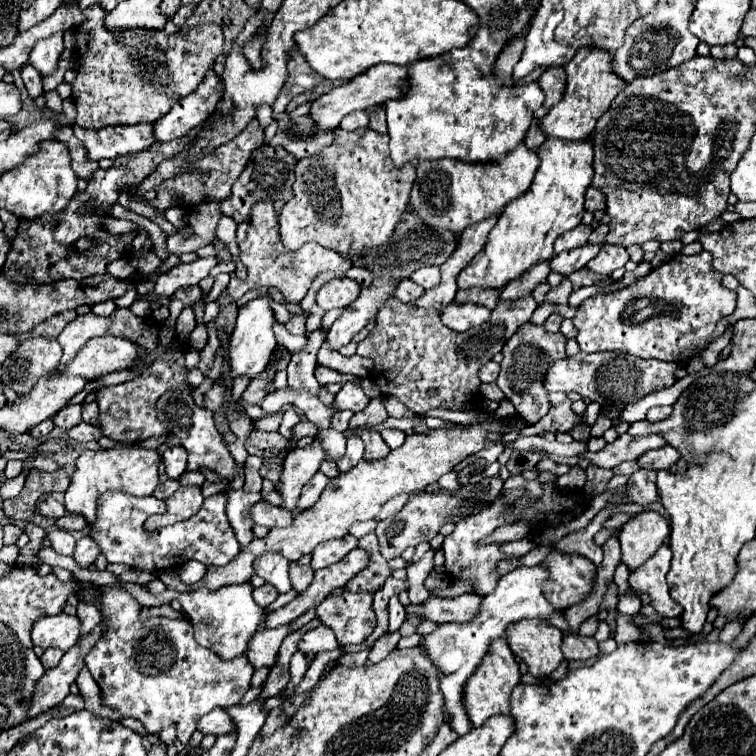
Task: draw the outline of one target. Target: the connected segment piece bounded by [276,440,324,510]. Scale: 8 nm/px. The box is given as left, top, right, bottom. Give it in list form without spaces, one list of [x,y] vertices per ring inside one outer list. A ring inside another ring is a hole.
[[[314,440],[306,448],[296,448],[290,452],[290,456],[284,460],[280,484],[276,488],[276,492],[282,498],[282,508],[286,510],[296,508],[304,484],[318,472],[322,462],[324,462],[324,450],[320,448],[318,440]]]

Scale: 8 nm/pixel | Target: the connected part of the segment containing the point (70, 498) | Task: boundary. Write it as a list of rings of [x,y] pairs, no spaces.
[[[110,448],[110,450],[84,450],[76,460],[76,472],[72,474],[72,484],[66,490],[64,506],[70,514],[80,514],[88,524],[96,520],[96,502],[100,494],[108,490],[120,490],[132,496],[152,496],[158,486],[158,462],[156,450],[142,448]]]

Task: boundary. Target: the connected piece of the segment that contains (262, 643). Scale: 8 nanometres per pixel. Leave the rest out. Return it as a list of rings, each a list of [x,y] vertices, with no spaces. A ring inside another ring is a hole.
[[[316,608],[304,612],[300,618],[292,620],[290,624],[284,624],[284,626],[278,626],[278,628],[272,628],[272,630],[258,630],[256,636],[252,636],[252,644],[248,646],[248,660],[252,664],[254,670],[260,670],[260,668],[272,668],[274,666],[274,660],[278,656],[278,648],[282,644],[282,640],[302,628],[304,624],[308,624],[312,618],[316,618]]]

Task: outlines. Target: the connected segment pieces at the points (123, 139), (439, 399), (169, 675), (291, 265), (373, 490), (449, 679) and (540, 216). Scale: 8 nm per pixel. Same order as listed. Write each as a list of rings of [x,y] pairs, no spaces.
[[[74,124],[72,128],[74,136],[88,150],[88,160],[128,156],[142,152],[144,148],[154,144],[152,124],[136,124],[136,126],[120,126],[104,130],[86,130]]]
[[[392,296],[392,300],[384,304],[384,308],[380,310],[380,316],[376,316],[376,326],[370,330],[370,334],[362,342],[358,342],[358,354],[372,360],[370,380],[378,386],[378,390],[382,392],[382,398],[396,396],[402,404],[406,404],[418,416],[432,408],[446,408],[446,410],[462,412],[468,400],[480,400],[478,370],[482,368],[482,364],[490,362],[494,354],[502,352],[502,346],[516,332],[516,328],[530,320],[534,308],[536,308],[536,302],[532,296],[518,300],[518,302],[498,304],[492,310],[490,320],[484,322],[482,326],[466,330],[466,332],[454,332],[444,326],[440,312],[436,308],[412,306]]]
[[[102,586],[102,588],[100,588],[100,594],[104,596],[104,600],[100,602],[100,608],[98,608],[98,610],[100,610],[100,614],[102,614],[106,620],[108,620],[108,618],[110,618],[110,620],[106,622],[106,632],[104,632],[102,640],[100,640],[100,642],[90,650],[90,654],[86,656],[86,666],[88,666],[88,670],[92,672],[94,680],[98,682],[100,690],[102,690],[102,702],[104,702],[104,704],[118,708],[124,716],[132,716],[132,718],[140,720],[140,722],[144,724],[144,728],[146,728],[150,734],[162,732],[164,728],[168,728],[168,726],[174,724],[174,726],[176,726],[176,732],[178,732],[176,738],[182,742],[182,746],[188,746],[188,744],[190,744],[190,736],[192,736],[192,732],[196,730],[196,724],[198,724],[198,720],[200,720],[204,714],[208,714],[212,708],[218,708],[218,706],[220,706],[220,708],[230,708],[230,706],[238,704],[240,698],[248,692],[248,688],[250,688],[250,678],[252,678],[254,670],[250,668],[246,656],[240,656],[240,658],[230,660],[230,662],[220,660],[212,650],[200,646],[200,644],[194,640],[192,624],[186,622],[186,620],[168,620],[168,618],[148,618],[148,620],[140,620],[140,616],[138,616],[140,604],[138,604],[122,586]]]
[[[260,202],[252,210],[252,224],[248,226],[246,240],[238,248],[240,248],[240,260],[248,268],[248,278],[246,280],[230,280],[228,282],[226,292],[230,294],[232,300],[242,298],[252,288],[260,288],[260,286],[270,288],[270,286],[276,286],[278,290],[282,290],[282,294],[284,294],[284,298],[288,302],[300,302],[304,298],[304,294],[308,292],[312,280],[320,272],[326,272],[326,270],[346,272],[352,266],[350,260],[344,260],[340,254],[336,254],[336,252],[332,252],[332,250],[328,250],[328,248],[324,248],[324,246],[320,246],[316,242],[304,244],[296,252],[288,252],[282,246],[282,240],[280,240],[278,216],[274,212],[274,206],[268,204],[268,202]]]
[[[484,422],[484,424],[470,424],[470,426],[458,426],[450,432],[446,430],[428,430],[424,434],[410,434],[406,436],[406,442],[392,450],[390,456],[384,460],[368,462],[362,460],[352,472],[340,472],[324,492],[320,494],[320,500],[308,508],[294,512],[294,520],[286,528],[272,528],[268,536],[254,538],[246,548],[240,550],[240,554],[228,562],[226,566],[208,566],[206,576],[196,582],[196,586],[188,586],[180,580],[180,568],[166,568],[158,574],[158,578],[176,592],[190,592],[200,586],[206,586],[208,590],[218,590],[230,584],[244,584],[250,582],[250,578],[256,574],[254,560],[262,556],[264,552],[278,552],[286,560],[296,562],[304,554],[310,554],[320,542],[332,540],[332,538],[344,538],[354,522],[372,520],[378,516],[382,504],[386,504],[392,496],[398,496],[402,492],[422,492],[428,484],[438,482],[440,476],[450,472],[456,464],[460,464],[466,456],[472,456],[484,448],[484,440],[498,440],[504,432],[504,422]]]
[[[542,564],[520,566],[520,568],[504,574],[500,578],[498,586],[494,588],[494,592],[484,596],[480,614],[476,620],[464,622],[464,624],[442,624],[436,632],[424,636],[424,640],[420,642],[420,646],[424,646],[424,650],[428,650],[428,656],[432,656],[432,662],[436,666],[440,666],[440,672],[442,672],[440,688],[444,692],[446,710],[450,714],[450,726],[460,736],[464,736],[468,730],[472,730],[472,722],[470,722],[470,718],[466,714],[466,706],[464,706],[464,684],[476,672],[476,668],[482,664],[484,656],[490,650],[490,642],[496,638],[504,638],[510,622],[518,622],[524,618],[550,620],[554,614],[564,614],[564,610],[554,608],[548,602],[546,594],[542,592],[542,584],[548,580],[550,580],[550,572]]]
[[[546,140],[538,148],[538,158],[540,158],[540,168],[536,170],[532,188],[520,200],[512,200],[508,208],[498,216],[496,226],[488,234],[488,242],[482,248],[482,252],[458,274],[458,288],[466,290],[472,286],[478,288],[504,288],[508,282],[520,278],[524,270],[538,262],[548,262],[554,258],[554,240],[562,236],[564,232],[574,230],[584,216],[584,192],[592,182],[592,142],[583,141],[564,141],[564,140]]]

